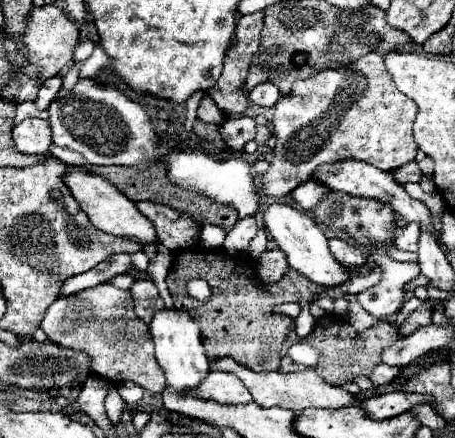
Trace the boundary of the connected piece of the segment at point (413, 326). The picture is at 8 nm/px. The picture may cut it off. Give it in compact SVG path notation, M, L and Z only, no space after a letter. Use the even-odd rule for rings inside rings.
M426 301L424 305L420 305L420 309L416 309L402 325L402 335L410 335L414 333L416 329L424 327L424 325L430 325L430 313L434 313L434 305L438 305L438 301Z

